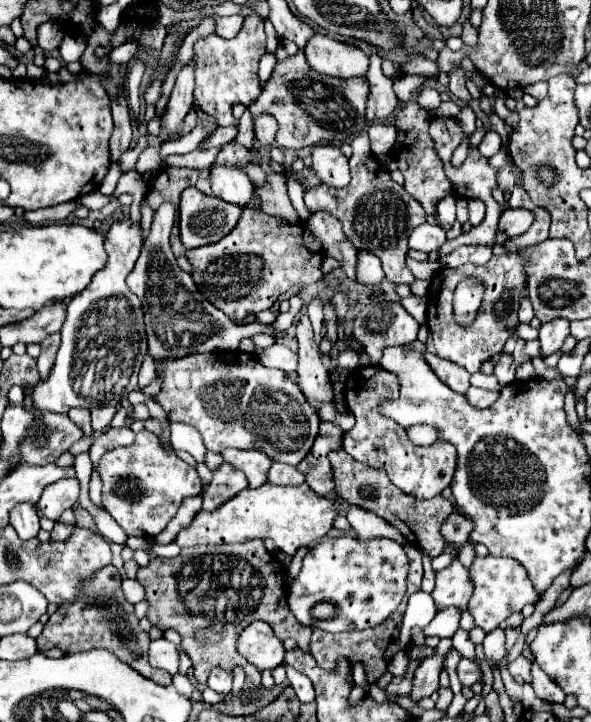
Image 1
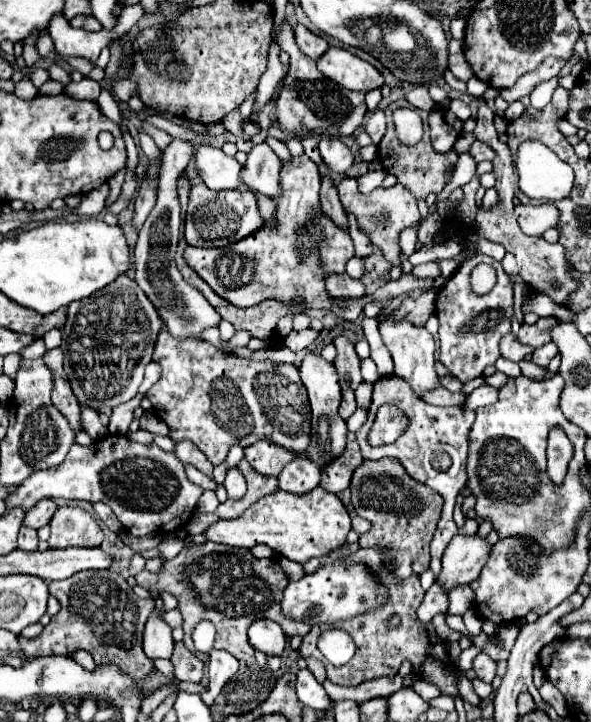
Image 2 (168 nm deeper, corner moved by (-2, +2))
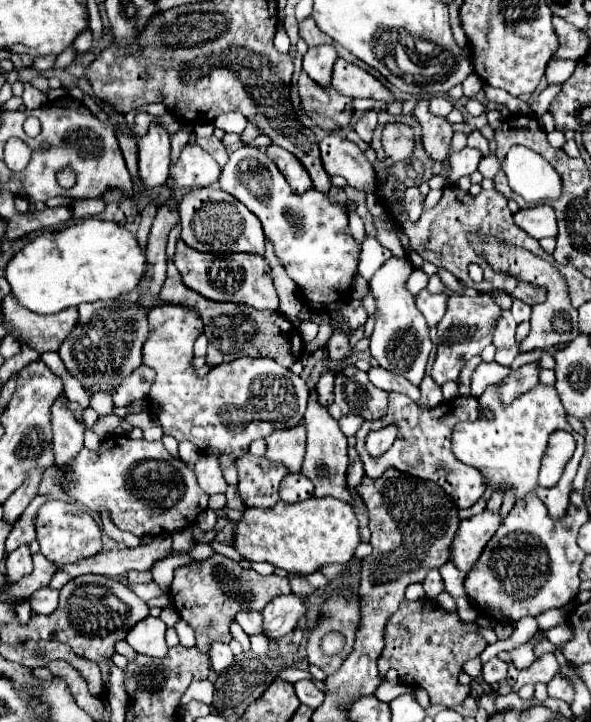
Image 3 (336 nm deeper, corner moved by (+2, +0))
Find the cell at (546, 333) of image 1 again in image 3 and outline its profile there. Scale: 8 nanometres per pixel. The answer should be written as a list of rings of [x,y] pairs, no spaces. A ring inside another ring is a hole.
[[[527,363],[515,371],[511,371],[511,375],[507,375],[501,383],[503,383],[503,399],[505,403],[511,403],[511,399],[515,399],[515,395],[529,391],[531,387],[535,387],[535,383],[539,381],[539,363]]]

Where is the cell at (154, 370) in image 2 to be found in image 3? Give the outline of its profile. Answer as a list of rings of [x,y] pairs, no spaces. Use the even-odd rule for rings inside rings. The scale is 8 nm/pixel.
[[[141,365],[131,377],[123,379],[123,383],[115,389],[113,393],[115,407],[125,407],[135,399],[145,399],[149,395],[153,381],[155,381],[155,371],[151,371],[151,367],[147,365]]]

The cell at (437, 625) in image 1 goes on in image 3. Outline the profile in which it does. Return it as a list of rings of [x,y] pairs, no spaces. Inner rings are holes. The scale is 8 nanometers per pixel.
[[[443,569],[443,581],[445,581],[445,591],[459,599],[459,597],[465,597],[465,589],[463,589],[463,579],[465,575],[461,571],[455,571],[455,569]]]

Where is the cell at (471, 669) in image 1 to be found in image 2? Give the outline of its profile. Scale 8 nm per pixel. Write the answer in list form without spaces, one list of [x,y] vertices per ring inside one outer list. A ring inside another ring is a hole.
[[[479,653],[479,655],[475,657],[473,669],[477,671],[477,677],[479,677],[481,681],[485,681],[485,683],[491,683],[493,677],[497,675],[497,663],[495,663],[489,655],[485,655],[485,653]]]

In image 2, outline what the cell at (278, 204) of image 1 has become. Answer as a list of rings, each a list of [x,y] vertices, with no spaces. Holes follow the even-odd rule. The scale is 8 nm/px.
[[[255,193],[255,195],[257,195],[259,211],[261,211],[261,215],[263,215],[265,223],[273,225],[273,223],[275,223],[275,201],[273,201],[273,199],[269,199],[269,197],[265,197],[265,195],[261,195],[261,193]]]

